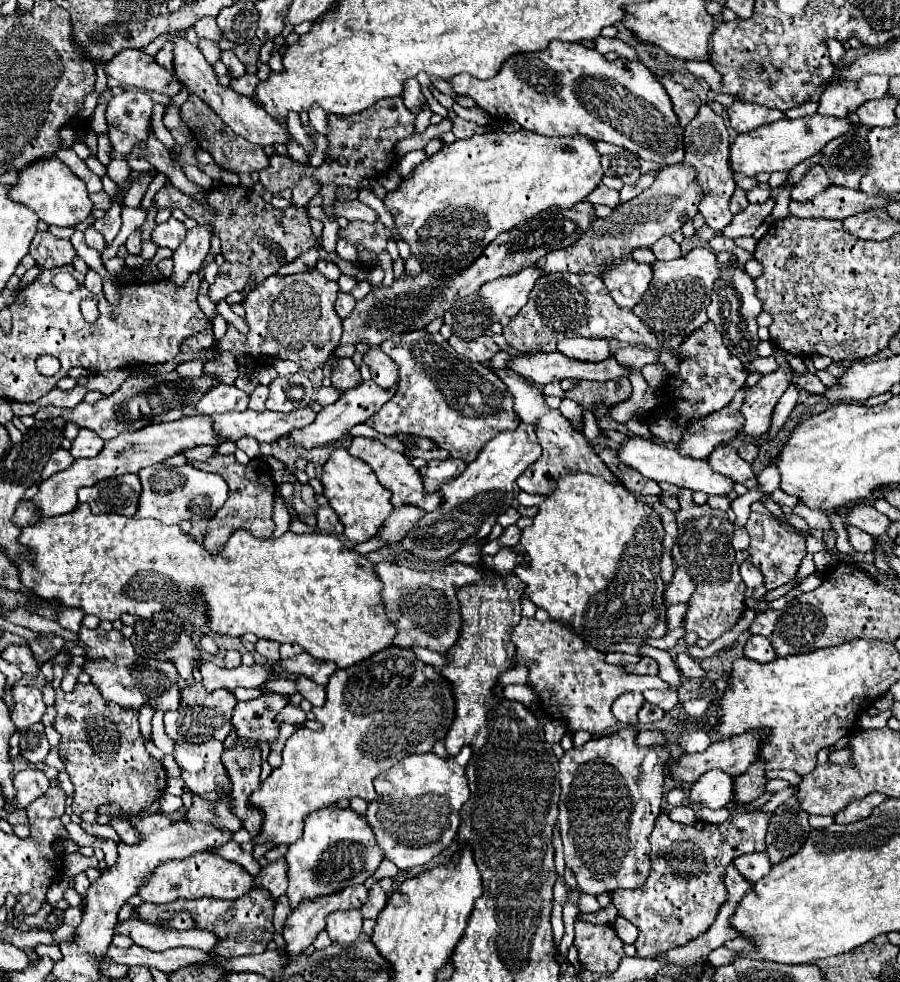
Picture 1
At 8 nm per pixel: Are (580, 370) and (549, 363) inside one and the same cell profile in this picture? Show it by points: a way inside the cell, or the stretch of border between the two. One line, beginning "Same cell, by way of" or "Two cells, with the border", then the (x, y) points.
Same cell, by way of (564, 366)

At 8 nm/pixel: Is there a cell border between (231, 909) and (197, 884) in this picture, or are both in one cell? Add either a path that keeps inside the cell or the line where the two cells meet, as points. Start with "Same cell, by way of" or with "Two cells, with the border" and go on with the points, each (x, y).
Two cells, with the border (144, 903), (167, 904), (179, 899), (195, 900), (203, 897), (236, 900), (236, 898), (244, 897), (244, 894), (247, 894), (251, 889), (253, 889)

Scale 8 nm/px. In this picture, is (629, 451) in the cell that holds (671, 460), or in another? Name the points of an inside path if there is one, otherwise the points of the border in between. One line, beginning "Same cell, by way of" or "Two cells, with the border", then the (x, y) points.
Same cell, by way of (655, 458)

